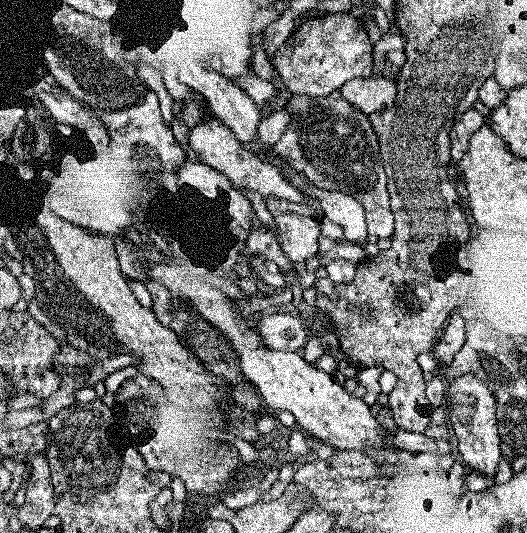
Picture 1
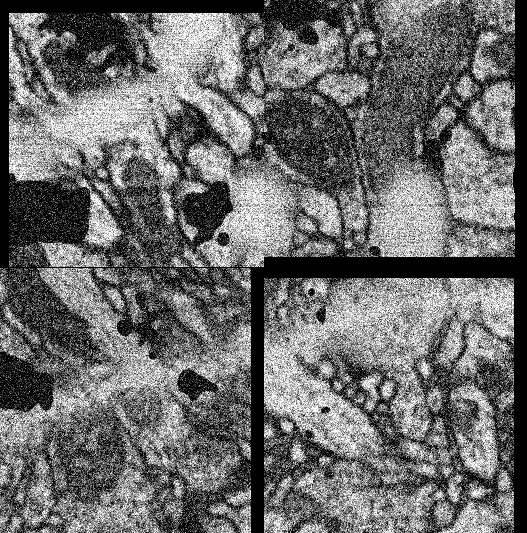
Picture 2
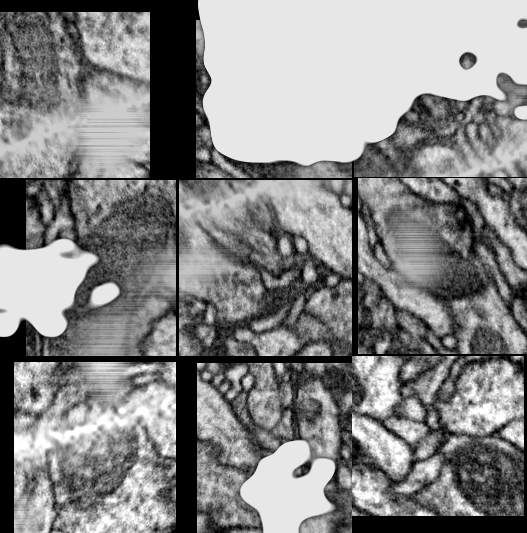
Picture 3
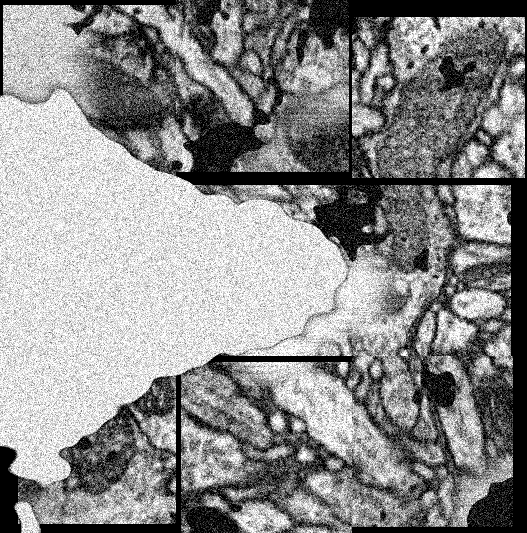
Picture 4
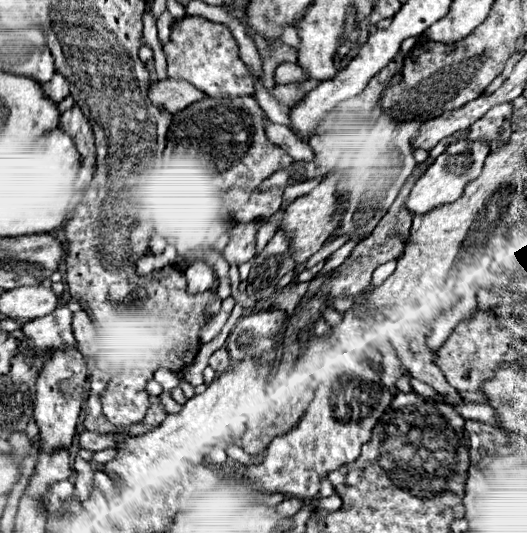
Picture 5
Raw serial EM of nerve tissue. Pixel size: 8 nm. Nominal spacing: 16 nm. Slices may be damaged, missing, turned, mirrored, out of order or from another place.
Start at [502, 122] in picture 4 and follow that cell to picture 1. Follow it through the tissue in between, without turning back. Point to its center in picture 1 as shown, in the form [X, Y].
[491, 93]

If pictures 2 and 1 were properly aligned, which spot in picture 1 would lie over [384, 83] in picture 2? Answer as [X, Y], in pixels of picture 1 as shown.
[409, 89]

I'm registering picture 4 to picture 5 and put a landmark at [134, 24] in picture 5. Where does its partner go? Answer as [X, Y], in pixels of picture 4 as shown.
[400, 53]

